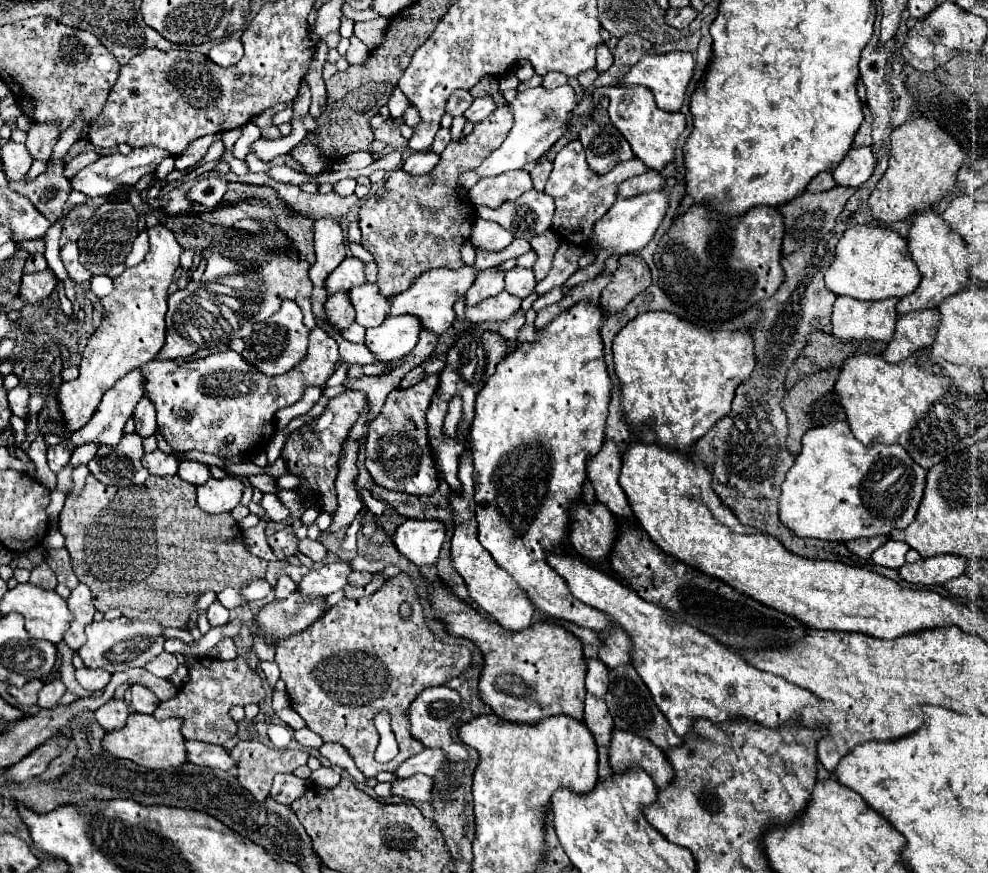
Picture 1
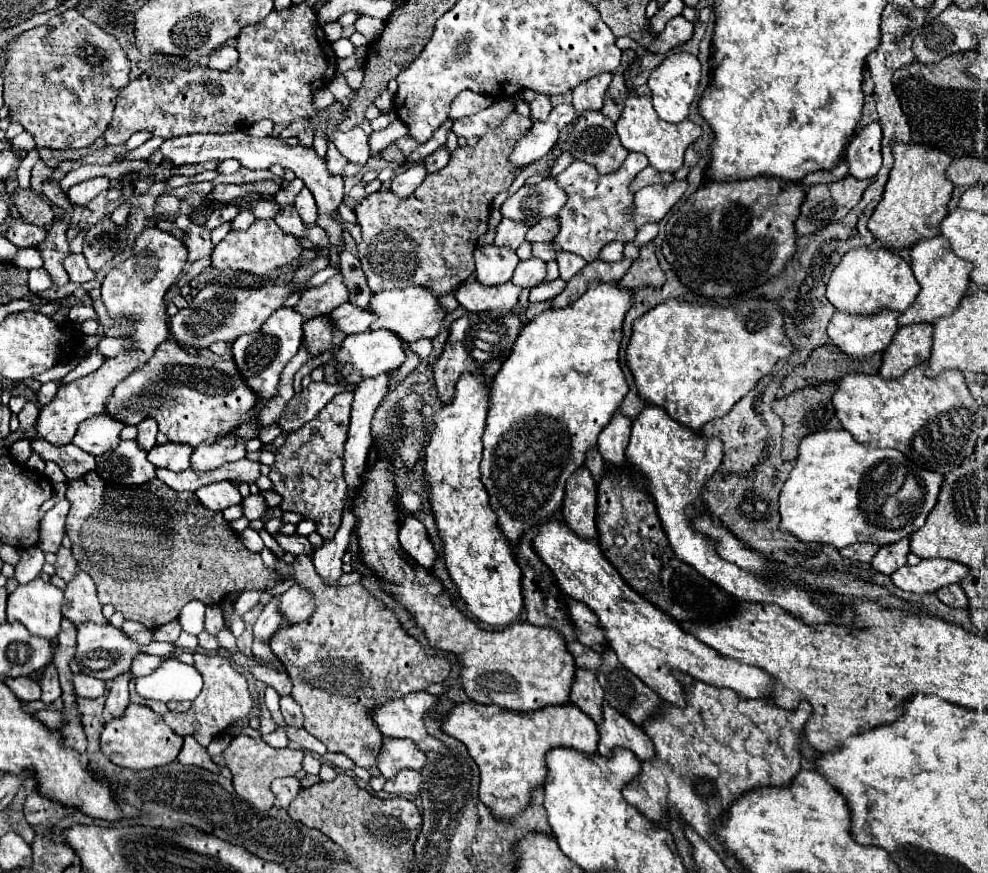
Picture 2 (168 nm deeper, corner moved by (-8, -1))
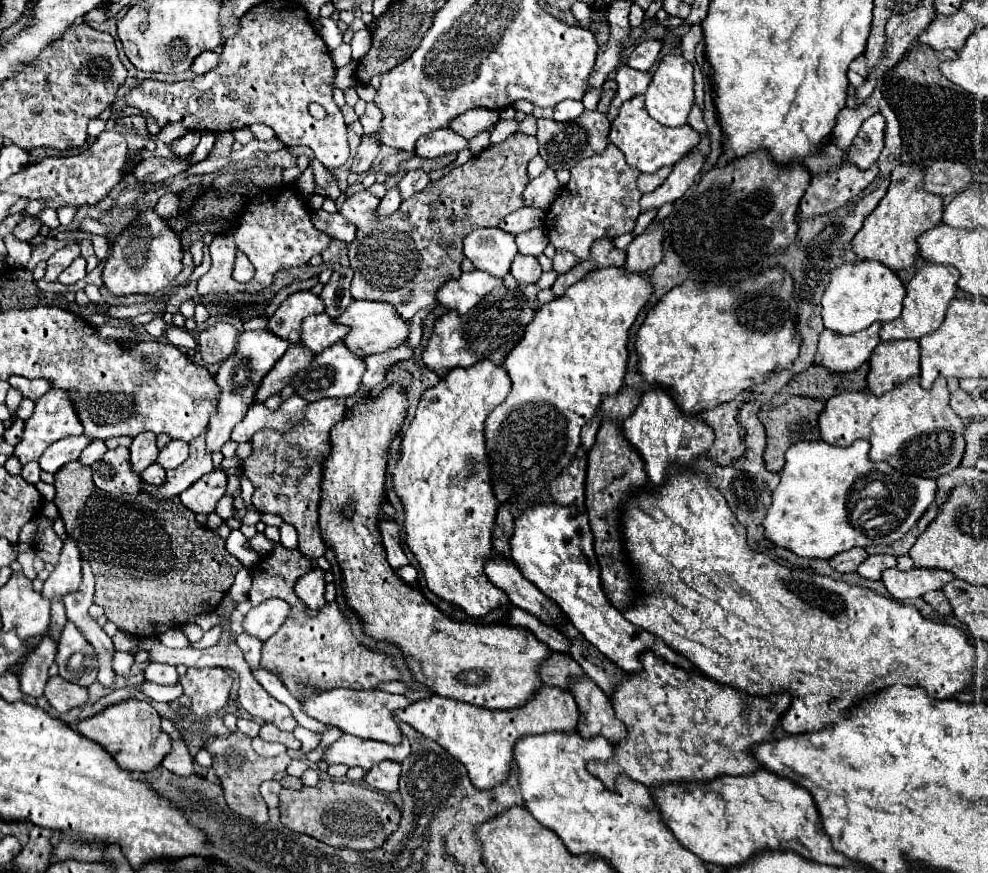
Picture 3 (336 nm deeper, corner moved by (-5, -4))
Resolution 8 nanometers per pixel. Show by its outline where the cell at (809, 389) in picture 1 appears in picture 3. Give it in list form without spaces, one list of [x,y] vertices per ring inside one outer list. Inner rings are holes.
[[[791,396],[791,398],[787,398],[785,404],[773,408],[773,410],[761,410],[759,412],[759,420],[765,426],[765,434],[767,434],[767,450],[765,450],[763,460],[765,460],[765,468],[769,472],[781,472],[783,470],[785,452],[795,442],[801,442],[801,440],[817,442],[821,438],[819,426],[817,426],[817,418],[819,418],[819,414],[821,414],[823,408],[825,408],[825,400]]]

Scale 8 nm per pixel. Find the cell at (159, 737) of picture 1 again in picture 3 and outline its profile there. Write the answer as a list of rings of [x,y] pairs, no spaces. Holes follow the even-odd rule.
[[[123,700],[117,704],[107,706],[95,716],[77,722],[77,732],[87,736],[89,740],[101,744],[121,768],[137,770],[137,772],[151,772],[163,760],[163,756],[171,750],[169,736],[161,730],[161,718],[157,710],[145,700]]]

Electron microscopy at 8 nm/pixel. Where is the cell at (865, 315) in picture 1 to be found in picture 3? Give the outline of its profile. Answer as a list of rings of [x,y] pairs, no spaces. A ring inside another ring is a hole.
[[[875,322],[869,328],[843,336],[831,330],[823,330],[819,336],[819,366],[827,368],[829,372],[853,372],[863,362],[869,360],[879,340],[881,324]]]

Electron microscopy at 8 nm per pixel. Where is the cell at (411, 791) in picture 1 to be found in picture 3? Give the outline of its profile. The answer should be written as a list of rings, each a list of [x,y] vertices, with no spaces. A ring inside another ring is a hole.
[[[379,762],[379,766],[373,766],[371,770],[365,772],[365,784],[371,786],[373,790],[383,790],[383,792],[395,792],[399,786],[399,774],[401,766],[395,762]]]

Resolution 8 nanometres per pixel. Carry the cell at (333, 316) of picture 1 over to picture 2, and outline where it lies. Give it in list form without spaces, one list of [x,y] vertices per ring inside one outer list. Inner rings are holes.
[[[318,315],[316,319],[308,319],[304,323],[304,341],[310,355],[318,355],[332,349],[334,345],[340,345],[342,337],[346,337],[346,333],[334,331],[334,323],[330,323],[328,315]]]

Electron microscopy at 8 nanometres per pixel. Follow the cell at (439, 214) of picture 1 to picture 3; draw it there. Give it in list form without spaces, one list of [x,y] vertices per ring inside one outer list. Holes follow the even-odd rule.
[[[515,134],[503,140],[501,144],[489,146],[479,156],[473,156],[467,164],[457,166],[441,180],[429,182],[423,192],[405,200],[395,214],[383,220],[375,220],[375,208],[379,206],[379,198],[373,196],[369,190],[349,196],[341,206],[341,214],[357,226],[357,236],[349,244],[349,254],[347,254],[349,266],[353,270],[351,296],[355,300],[387,302],[395,306],[395,312],[405,320],[415,316],[417,310],[433,308],[437,304],[435,294],[439,286],[443,286],[443,282],[447,282],[449,278],[459,278],[461,274],[461,260],[465,258],[463,238],[477,228],[497,226],[501,218],[525,206],[523,190],[529,184],[527,164],[533,156],[537,156],[537,152],[539,152],[539,144],[535,136]]]

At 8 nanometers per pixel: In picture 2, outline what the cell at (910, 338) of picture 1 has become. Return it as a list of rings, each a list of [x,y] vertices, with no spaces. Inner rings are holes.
[[[912,323],[900,327],[890,347],[884,351],[880,375],[886,379],[896,379],[910,367],[926,361],[932,351],[932,333],[932,323]]]

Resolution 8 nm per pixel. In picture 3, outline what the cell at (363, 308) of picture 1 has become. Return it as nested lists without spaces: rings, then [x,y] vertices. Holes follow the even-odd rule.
[[[325,312],[307,316],[303,320],[303,330],[301,330],[301,344],[311,352],[311,354],[321,354],[325,348],[333,346],[347,334],[347,326],[341,326],[333,322]]]

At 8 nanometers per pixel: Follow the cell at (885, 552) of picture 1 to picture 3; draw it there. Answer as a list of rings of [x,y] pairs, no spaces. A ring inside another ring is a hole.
[[[867,556],[867,560],[857,568],[857,574],[867,580],[881,580],[881,572],[885,568],[895,568],[897,560],[891,556]]]

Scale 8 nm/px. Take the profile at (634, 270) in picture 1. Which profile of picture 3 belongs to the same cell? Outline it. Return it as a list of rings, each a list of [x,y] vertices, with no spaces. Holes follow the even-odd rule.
[[[653,220],[643,234],[635,236],[633,242],[627,246],[627,264],[625,268],[635,274],[645,274],[655,268],[663,260],[663,224]]]

